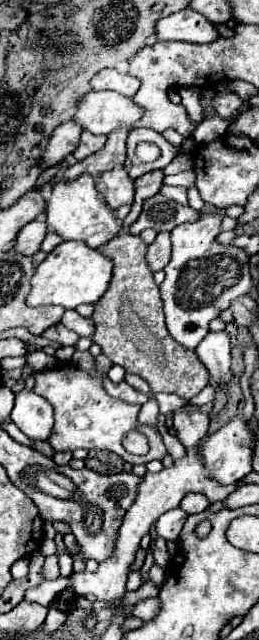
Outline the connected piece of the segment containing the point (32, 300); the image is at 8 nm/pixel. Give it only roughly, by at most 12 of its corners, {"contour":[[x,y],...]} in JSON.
{"contour":[[63,242],[37,266],[29,306],[95,304],[113,260]]}

